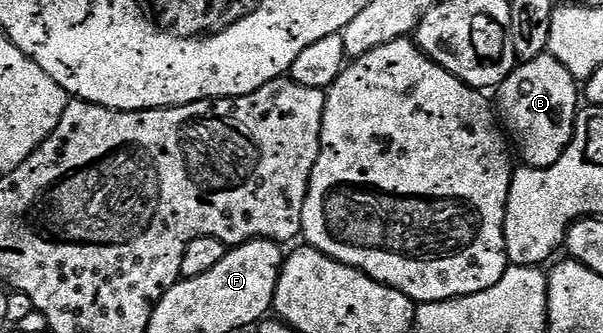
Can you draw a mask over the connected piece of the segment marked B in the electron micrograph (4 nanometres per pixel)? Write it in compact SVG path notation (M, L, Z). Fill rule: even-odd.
M549 53L521 62L496 90L496 109L527 168L547 169L560 159L574 137L580 89L566 67ZM515 141L515 142L514 142ZM517 145L518 149L517 149Z

